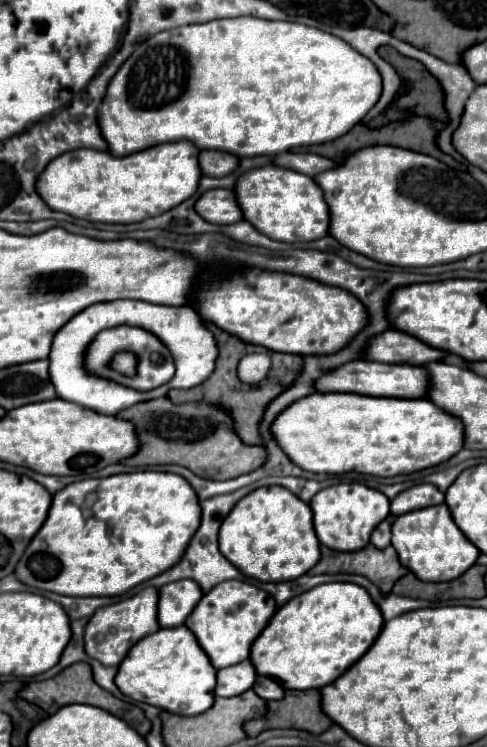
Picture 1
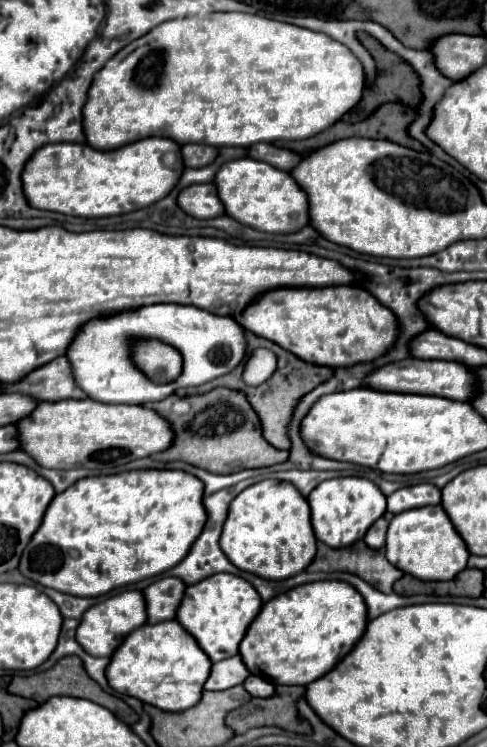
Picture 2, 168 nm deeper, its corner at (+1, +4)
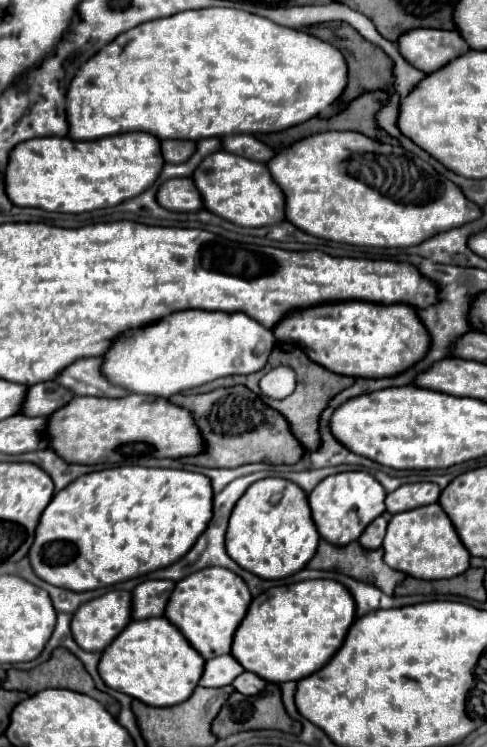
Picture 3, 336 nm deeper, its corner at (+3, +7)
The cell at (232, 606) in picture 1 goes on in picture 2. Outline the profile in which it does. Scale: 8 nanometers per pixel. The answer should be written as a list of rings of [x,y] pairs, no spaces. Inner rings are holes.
[[[215,573],[185,589],[185,597],[177,609],[175,619],[197,639],[199,647],[209,655],[209,659],[217,663],[239,653],[239,643],[251,621],[257,617],[261,605],[263,601],[259,593],[243,577],[231,573]]]

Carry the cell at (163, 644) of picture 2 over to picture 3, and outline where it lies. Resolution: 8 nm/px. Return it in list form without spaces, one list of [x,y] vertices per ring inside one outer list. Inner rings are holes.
[[[165,616],[131,622],[105,652],[99,660],[99,676],[103,682],[123,692],[131,698],[137,698],[149,706],[175,706],[185,702],[205,668],[203,656],[191,648],[185,636],[171,624]]]

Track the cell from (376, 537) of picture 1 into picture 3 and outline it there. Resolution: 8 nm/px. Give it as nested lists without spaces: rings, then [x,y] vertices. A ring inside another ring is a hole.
[[[379,516],[377,520],[373,520],[365,530],[363,534],[359,536],[359,544],[367,550],[377,550],[381,548],[383,544],[383,538],[385,538],[385,530],[387,530],[387,520],[383,516]]]

